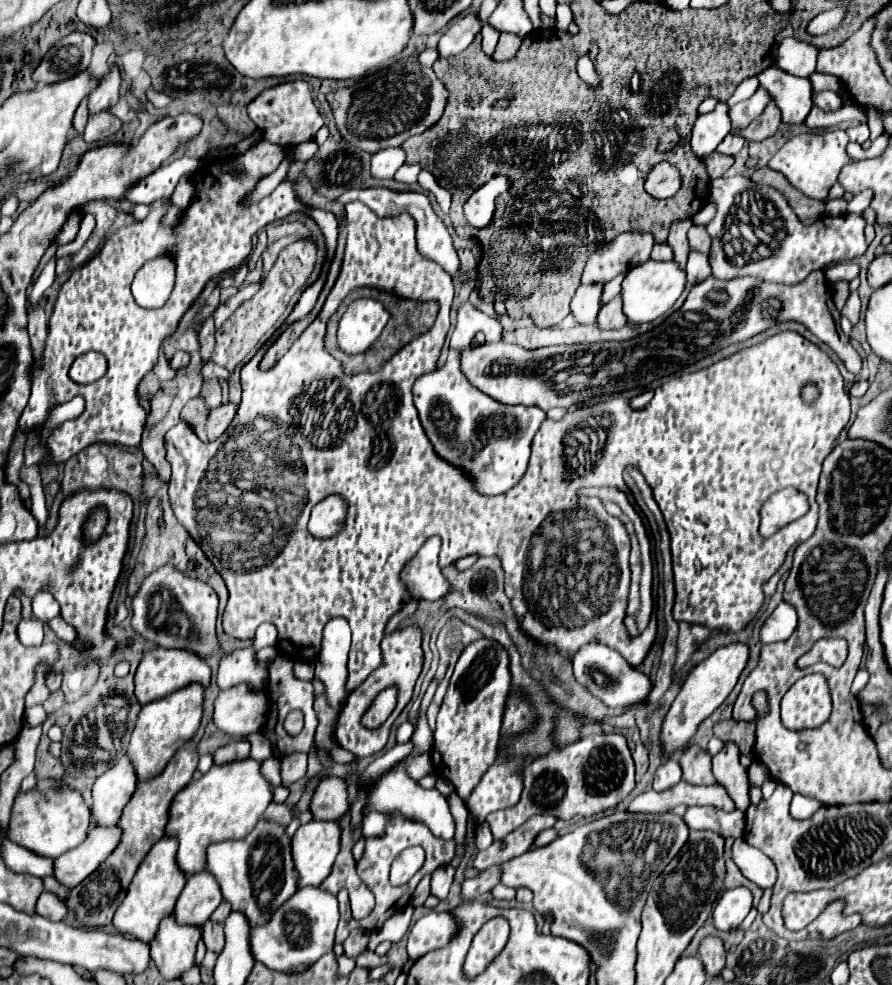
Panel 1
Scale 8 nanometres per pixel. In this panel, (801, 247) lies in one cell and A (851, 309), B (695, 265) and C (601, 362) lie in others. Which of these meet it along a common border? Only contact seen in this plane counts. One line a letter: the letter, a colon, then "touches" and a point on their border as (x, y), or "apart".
A: apart
B: touches (710, 264)
C: touches (796, 283)

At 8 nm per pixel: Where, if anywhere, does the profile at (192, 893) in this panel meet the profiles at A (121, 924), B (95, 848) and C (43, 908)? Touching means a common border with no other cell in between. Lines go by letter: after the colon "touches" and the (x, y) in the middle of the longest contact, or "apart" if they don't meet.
A: touches (179, 894)
B: apart
C: apart

